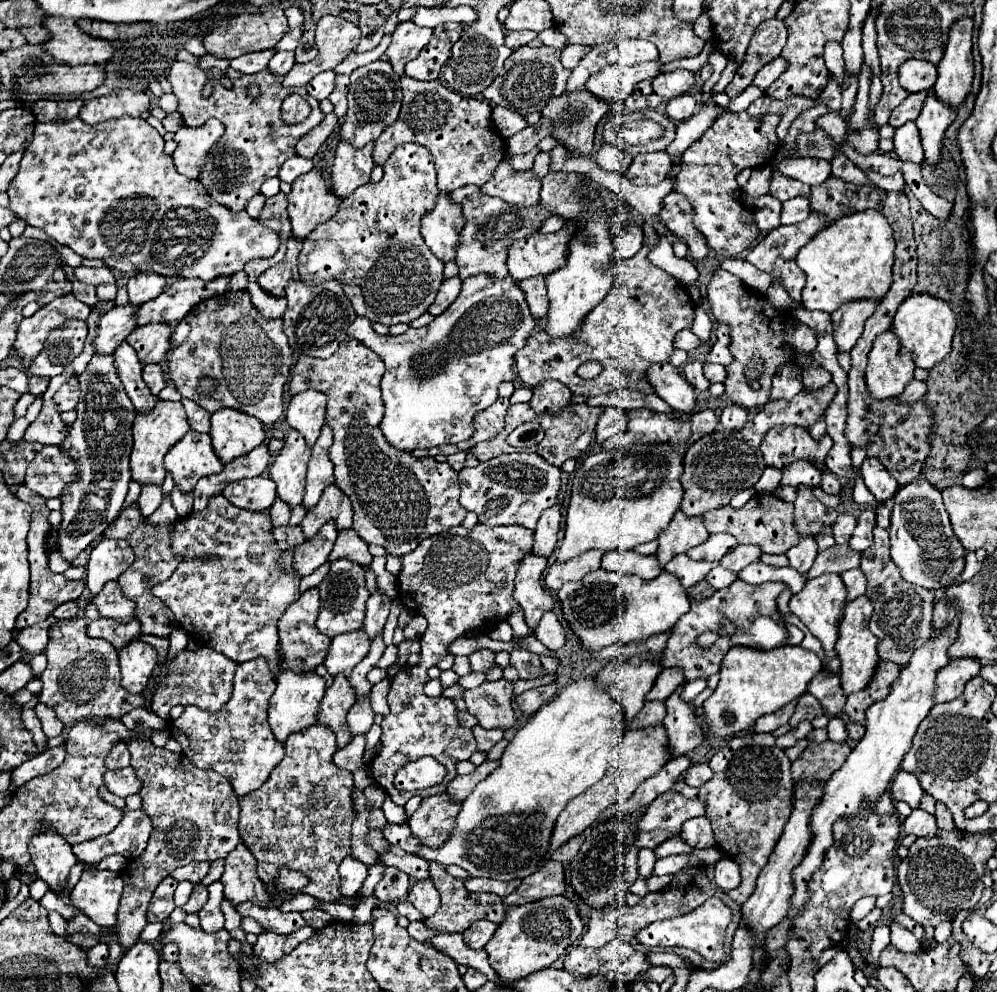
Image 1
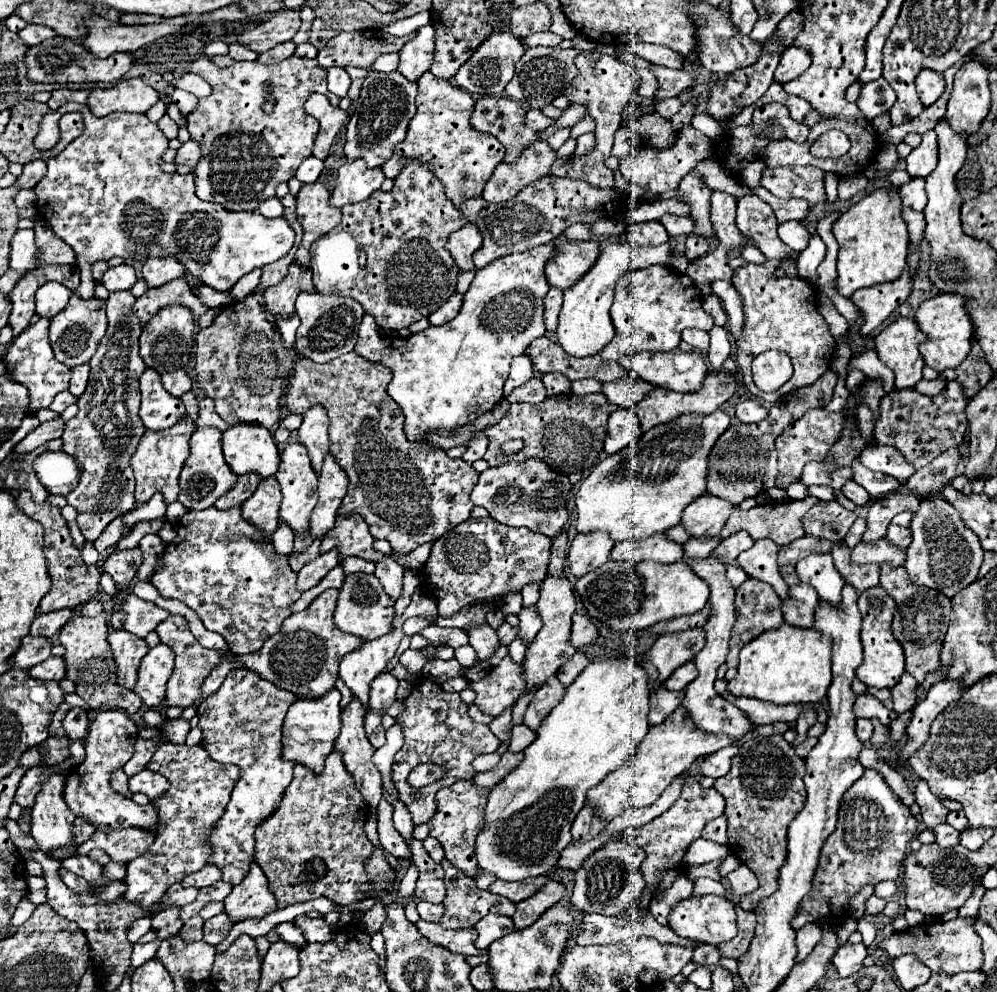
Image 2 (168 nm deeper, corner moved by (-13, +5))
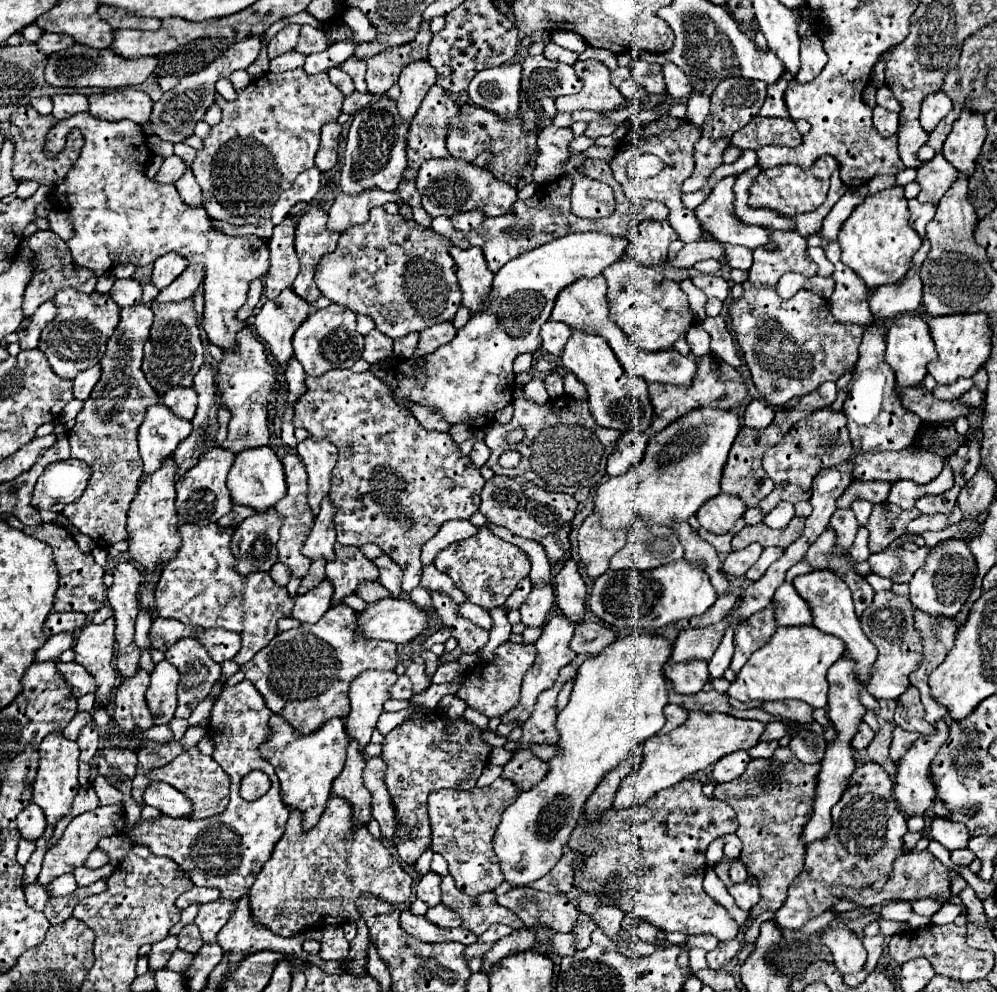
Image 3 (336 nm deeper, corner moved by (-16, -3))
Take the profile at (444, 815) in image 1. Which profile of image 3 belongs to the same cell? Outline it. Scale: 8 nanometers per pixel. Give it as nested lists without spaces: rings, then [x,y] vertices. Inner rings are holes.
[[[498,778],[490,786],[472,790],[436,790],[428,796],[430,824],[432,824],[432,850],[442,854],[456,880],[456,888],[468,896],[492,892],[504,882],[500,864],[492,850],[492,836],[500,816],[508,804],[518,796],[512,782]]]

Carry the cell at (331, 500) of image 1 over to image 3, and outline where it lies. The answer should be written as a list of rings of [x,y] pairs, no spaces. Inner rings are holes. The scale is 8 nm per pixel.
[[[336,544],[336,560],[326,564],[326,578],[334,584],[332,604],[338,604],[344,596],[354,594],[360,580],[376,580],[378,568],[360,548]]]

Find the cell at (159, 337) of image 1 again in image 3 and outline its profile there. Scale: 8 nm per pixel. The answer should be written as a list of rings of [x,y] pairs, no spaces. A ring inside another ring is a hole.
[[[192,298],[172,304],[152,304],[154,324],[150,338],[144,344],[142,372],[158,394],[168,392],[174,386],[192,386],[192,378],[204,364],[204,346],[198,330],[198,314],[194,312]]]

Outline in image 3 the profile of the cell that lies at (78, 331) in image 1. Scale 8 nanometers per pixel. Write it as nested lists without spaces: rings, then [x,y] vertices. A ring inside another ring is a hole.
[[[72,288],[60,290],[54,296],[58,306],[56,318],[42,330],[38,348],[50,360],[52,370],[60,378],[74,378],[78,372],[88,370],[100,362],[106,352],[106,342],[110,340],[116,324],[118,324],[118,306],[110,298],[110,294],[80,294]]]

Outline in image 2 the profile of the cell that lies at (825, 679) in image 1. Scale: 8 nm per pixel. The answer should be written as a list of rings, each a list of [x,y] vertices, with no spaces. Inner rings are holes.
[[[871,694],[869,696],[859,696],[855,706],[853,706],[853,712],[857,714],[857,718],[879,718],[879,722],[883,726],[889,726],[897,718],[897,714],[893,710],[887,710]]]

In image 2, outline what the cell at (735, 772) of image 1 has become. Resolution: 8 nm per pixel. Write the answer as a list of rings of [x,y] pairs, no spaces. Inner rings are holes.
[[[781,734],[757,736],[741,744],[729,774],[715,780],[715,790],[727,802],[729,820],[729,852],[747,864],[759,878],[759,888],[741,898],[743,910],[755,910],[755,906],[777,890],[777,872],[785,864],[787,856],[787,828],[791,820],[805,806],[805,762],[799,758],[789,742]]]

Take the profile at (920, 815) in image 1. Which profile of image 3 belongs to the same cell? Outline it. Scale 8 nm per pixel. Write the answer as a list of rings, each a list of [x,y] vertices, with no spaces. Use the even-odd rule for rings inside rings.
[[[960,848],[960,850],[952,850],[952,852],[950,852],[950,858],[952,858],[952,862],[958,864],[958,866],[968,866],[976,856],[974,856],[968,848]]]

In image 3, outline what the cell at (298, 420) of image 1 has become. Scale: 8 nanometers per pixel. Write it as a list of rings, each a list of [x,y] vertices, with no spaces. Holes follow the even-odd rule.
[[[310,436],[304,442],[298,442],[296,450],[308,470],[308,504],[314,514],[318,514],[322,498],[330,490],[330,476],[338,460],[338,448],[326,438],[314,440]]]

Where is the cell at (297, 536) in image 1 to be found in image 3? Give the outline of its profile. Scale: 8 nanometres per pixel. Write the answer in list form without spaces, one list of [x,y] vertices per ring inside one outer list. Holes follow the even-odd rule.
[[[318,558],[318,560],[314,560],[314,562],[310,564],[308,574],[306,574],[306,576],[302,578],[302,582],[300,582],[298,594],[308,592],[308,588],[314,588],[316,584],[320,584],[320,580],[324,580],[324,578],[326,578],[326,574],[324,574],[324,564],[326,564],[326,560],[324,560],[324,558]]]

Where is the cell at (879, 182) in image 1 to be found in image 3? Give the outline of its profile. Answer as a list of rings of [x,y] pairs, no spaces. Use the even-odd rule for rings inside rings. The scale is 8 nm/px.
[[[912,198],[912,200],[908,200],[908,208],[910,208],[910,226],[920,234],[920,236],[924,236],[924,228],[926,228],[926,224],[932,220],[932,216],[936,214],[936,206],[934,204],[922,204],[922,202],[918,202],[916,198]]]

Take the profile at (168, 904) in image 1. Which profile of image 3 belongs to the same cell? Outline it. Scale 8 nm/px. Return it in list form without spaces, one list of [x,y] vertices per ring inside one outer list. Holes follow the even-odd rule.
[[[166,936],[164,940],[160,940],[158,944],[152,944],[152,952],[148,956],[150,960],[150,970],[158,970],[164,968],[168,962],[168,956],[178,948],[178,936]]]

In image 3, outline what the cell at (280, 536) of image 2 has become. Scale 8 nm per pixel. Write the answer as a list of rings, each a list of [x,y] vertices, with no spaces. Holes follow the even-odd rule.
[[[276,562],[276,564],[270,568],[270,576],[272,576],[272,580],[274,580],[276,584],[286,586],[288,580],[290,580],[290,568],[288,568],[286,564],[282,564],[282,562]]]

